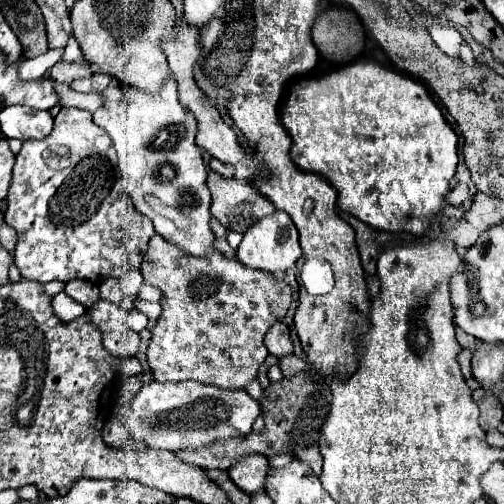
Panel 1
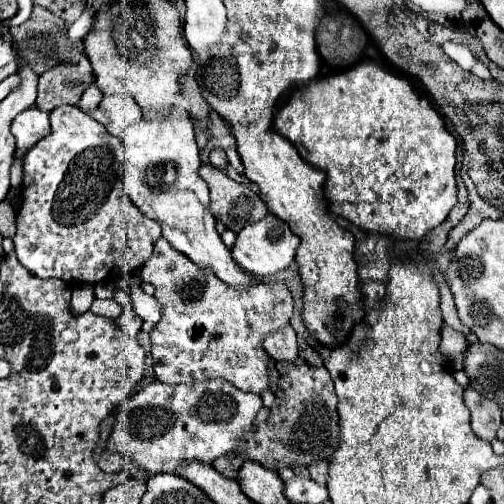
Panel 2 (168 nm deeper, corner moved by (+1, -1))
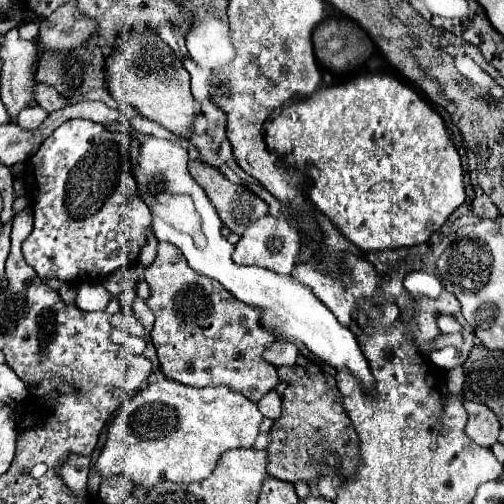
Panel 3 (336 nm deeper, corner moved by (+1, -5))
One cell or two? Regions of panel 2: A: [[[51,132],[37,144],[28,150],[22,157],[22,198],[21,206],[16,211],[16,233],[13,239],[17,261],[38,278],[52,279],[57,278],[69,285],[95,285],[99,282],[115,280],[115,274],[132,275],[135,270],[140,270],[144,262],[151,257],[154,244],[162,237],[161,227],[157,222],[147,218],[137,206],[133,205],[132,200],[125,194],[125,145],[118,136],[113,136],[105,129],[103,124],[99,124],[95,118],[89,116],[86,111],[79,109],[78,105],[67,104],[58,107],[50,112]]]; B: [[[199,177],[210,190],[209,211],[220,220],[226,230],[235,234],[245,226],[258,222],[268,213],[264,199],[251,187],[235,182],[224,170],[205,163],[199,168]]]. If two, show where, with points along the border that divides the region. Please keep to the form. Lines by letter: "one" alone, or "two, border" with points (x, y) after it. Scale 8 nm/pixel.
A: one
B: one

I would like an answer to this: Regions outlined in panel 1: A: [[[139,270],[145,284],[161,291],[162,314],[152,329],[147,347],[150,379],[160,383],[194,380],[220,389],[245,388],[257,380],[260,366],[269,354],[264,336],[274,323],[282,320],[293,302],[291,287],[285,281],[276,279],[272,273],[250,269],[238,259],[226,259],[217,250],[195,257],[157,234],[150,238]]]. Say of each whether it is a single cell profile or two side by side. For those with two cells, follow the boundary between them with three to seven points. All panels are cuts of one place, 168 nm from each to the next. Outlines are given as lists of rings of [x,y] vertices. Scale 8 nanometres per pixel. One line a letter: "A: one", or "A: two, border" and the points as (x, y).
A: one

